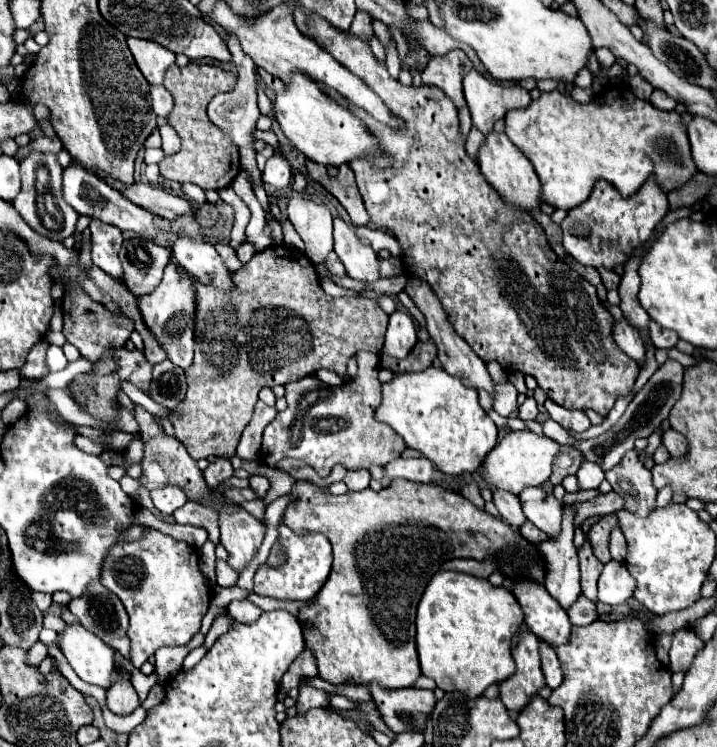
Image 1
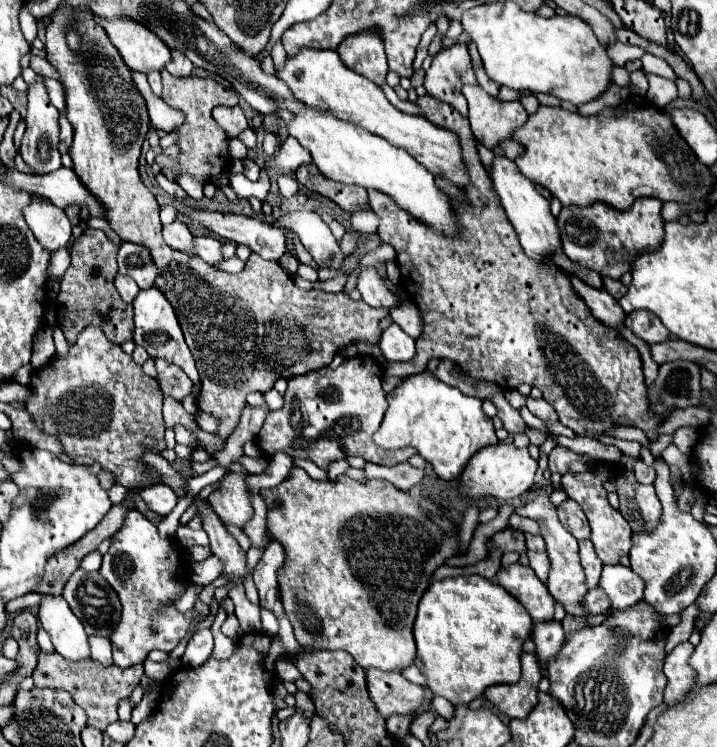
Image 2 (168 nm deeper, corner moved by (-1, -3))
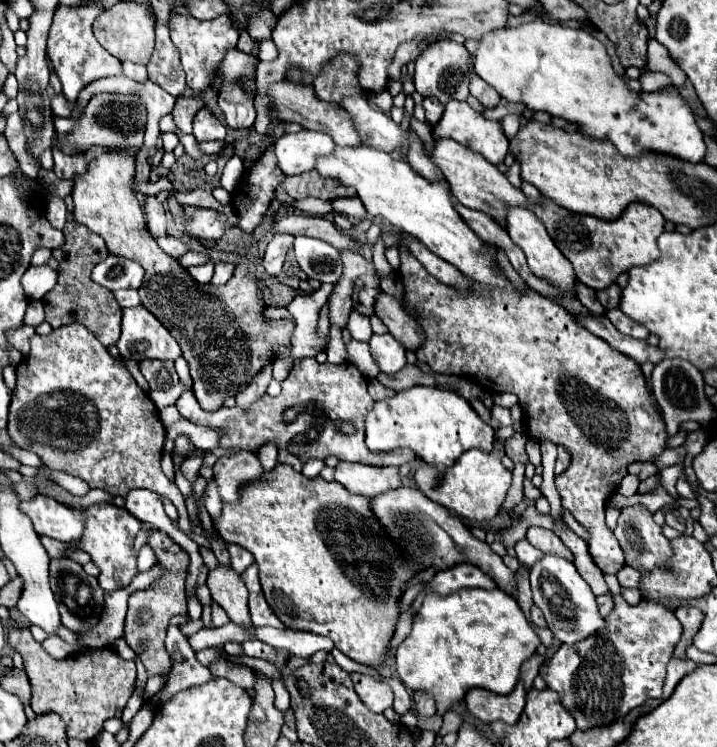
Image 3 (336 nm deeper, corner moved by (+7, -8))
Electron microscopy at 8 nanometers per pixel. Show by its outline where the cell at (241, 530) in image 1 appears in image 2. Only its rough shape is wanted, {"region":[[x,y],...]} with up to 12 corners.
{"region":[[227,472],[209,496],[221,520],[243,528],[253,516],[249,474]]}

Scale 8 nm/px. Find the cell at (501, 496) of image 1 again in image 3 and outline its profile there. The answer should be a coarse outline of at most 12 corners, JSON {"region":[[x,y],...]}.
{"region":[[529,527],[527,541],[543,553],[559,553],[573,561],[571,551],[555,533]]}

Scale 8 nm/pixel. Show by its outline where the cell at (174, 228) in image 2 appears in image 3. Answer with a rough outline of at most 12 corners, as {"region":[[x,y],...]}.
{"region":[[155,197],[145,199],[147,227],[153,237],[167,233],[165,209]]}

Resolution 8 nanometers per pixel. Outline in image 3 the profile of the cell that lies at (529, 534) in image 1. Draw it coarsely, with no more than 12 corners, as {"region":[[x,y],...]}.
{"region":[[527,539],[515,545],[517,559],[525,567],[543,557]]}

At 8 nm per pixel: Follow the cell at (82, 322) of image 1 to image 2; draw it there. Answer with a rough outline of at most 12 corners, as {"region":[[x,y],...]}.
{"region":[[85,228],[57,294],[67,340],[101,326],[133,338],[131,304],[113,284],[117,244]]}

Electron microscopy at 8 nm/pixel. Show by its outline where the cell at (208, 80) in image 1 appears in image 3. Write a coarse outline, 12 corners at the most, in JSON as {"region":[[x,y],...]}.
{"region":[[177,97],[173,119],[183,133],[205,103],[201,97]]}

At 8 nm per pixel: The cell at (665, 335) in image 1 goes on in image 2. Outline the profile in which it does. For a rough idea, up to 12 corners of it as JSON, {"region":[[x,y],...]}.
{"region":[[647,310],[625,316],[625,326],[657,344],[669,338],[663,322]]}

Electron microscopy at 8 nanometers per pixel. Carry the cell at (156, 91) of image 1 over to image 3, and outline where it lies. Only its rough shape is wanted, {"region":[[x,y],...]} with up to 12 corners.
{"region":[[123,63],[123,75],[133,81],[149,79],[145,65]]}

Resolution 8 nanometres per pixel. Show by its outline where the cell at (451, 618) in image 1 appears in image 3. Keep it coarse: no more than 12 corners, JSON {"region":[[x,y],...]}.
{"region":[[501,589],[427,595],[399,677],[443,717],[511,693],[539,641]]}

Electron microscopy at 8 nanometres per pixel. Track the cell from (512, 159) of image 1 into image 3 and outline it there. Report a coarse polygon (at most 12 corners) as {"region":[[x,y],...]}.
{"region":[[507,209],[507,233],[529,269],[573,289],[573,265],[533,211]]}

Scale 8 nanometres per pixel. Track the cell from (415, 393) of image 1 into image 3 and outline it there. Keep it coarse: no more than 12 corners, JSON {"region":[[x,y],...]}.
{"region":[[411,387],[367,415],[369,451],[451,467],[495,429],[469,401]]}

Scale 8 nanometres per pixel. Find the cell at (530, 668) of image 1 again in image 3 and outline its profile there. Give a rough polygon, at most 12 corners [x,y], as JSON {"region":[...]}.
{"region":[[523,681],[511,695],[471,689],[465,705],[481,721],[515,725],[525,709]]}

